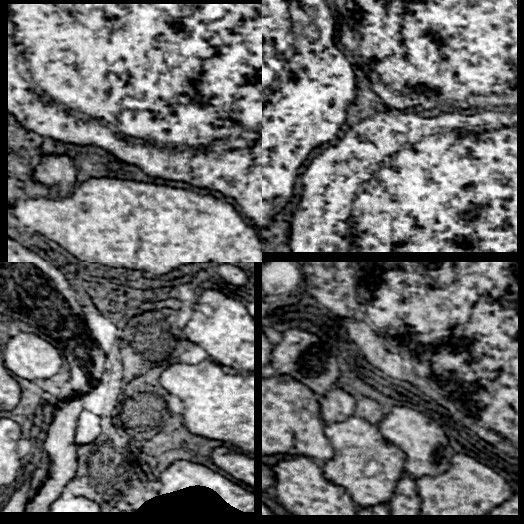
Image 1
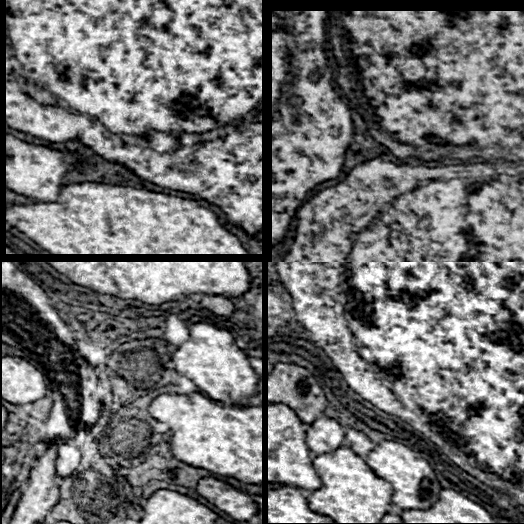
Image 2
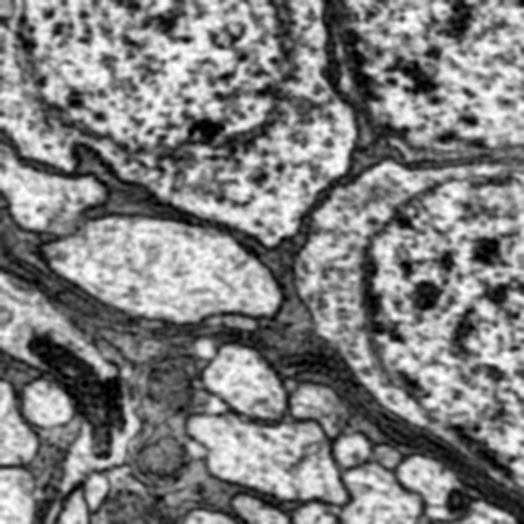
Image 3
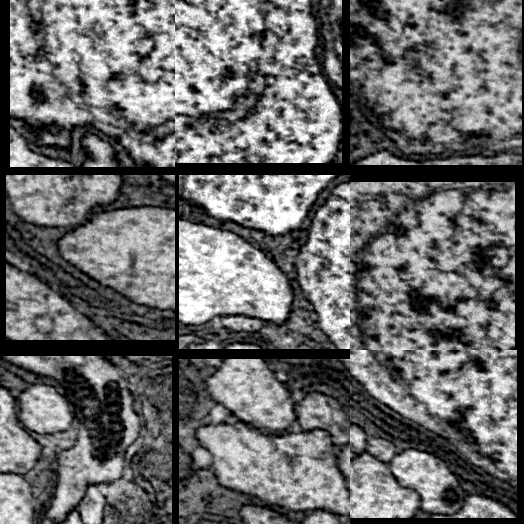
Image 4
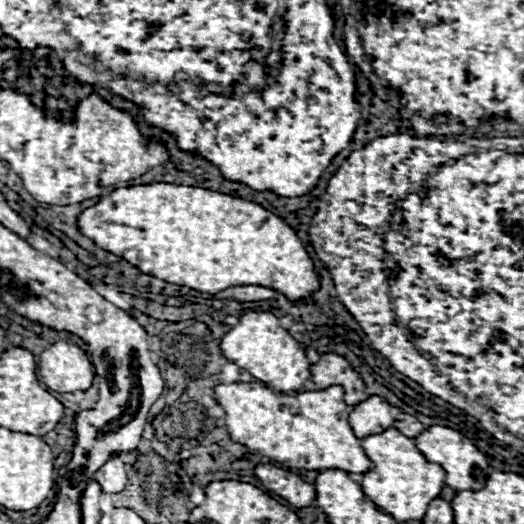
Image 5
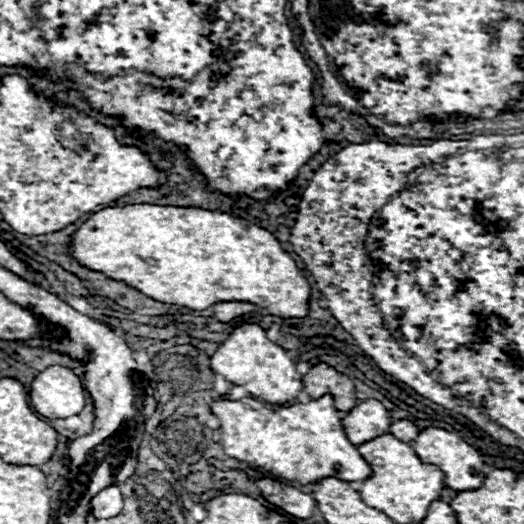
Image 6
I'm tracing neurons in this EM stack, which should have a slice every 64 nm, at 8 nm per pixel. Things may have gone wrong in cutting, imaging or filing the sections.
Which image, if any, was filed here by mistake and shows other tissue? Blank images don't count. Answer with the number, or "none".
none

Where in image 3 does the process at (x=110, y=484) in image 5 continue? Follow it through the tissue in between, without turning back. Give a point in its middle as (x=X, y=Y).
(x=96, y=489)

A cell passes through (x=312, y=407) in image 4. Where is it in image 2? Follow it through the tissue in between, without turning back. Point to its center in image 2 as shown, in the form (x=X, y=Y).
(x=289, y=385)

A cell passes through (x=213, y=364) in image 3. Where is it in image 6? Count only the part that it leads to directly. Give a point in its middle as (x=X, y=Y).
(x=248, y=359)

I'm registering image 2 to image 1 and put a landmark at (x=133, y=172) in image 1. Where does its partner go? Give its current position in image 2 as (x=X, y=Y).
(x=113, y=176)

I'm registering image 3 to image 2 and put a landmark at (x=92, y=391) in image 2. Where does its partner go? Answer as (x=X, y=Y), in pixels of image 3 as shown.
(x=120, y=413)

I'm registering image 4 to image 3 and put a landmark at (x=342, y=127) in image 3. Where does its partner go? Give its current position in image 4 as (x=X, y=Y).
(x=334, y=115)

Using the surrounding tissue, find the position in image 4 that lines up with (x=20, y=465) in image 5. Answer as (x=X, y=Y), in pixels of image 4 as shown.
(x=1, y=505)

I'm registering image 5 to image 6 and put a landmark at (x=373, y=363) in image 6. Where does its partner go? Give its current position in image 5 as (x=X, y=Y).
(x=385, y=358)

